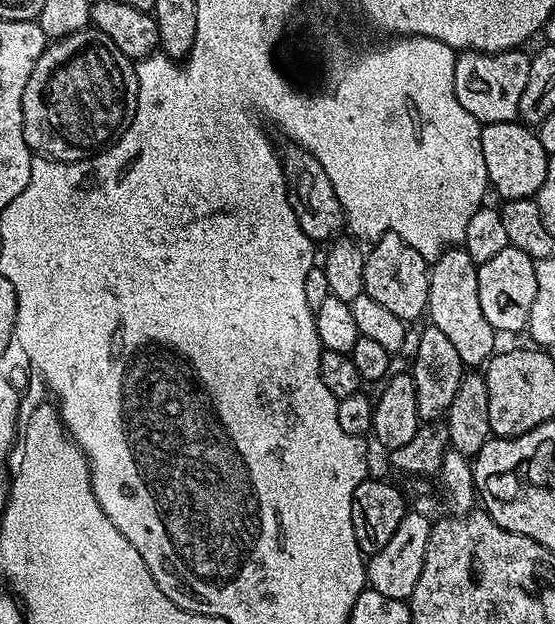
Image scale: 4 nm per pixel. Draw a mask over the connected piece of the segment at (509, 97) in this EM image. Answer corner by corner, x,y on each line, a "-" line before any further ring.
523,49
503,50
501,54
479,54
476,50
457,53
454,64
454,88
458,104
481,124
512,124
520,109
518,100
530,76
531,57

